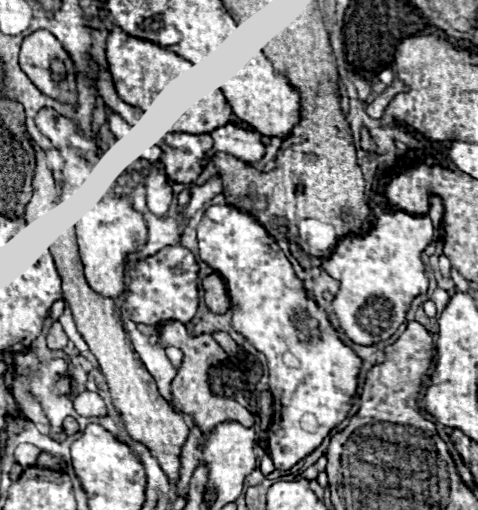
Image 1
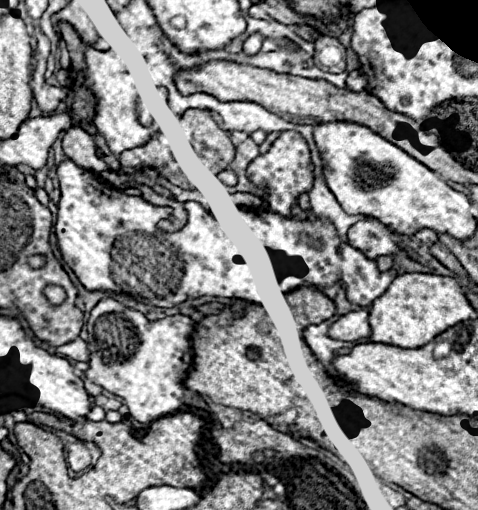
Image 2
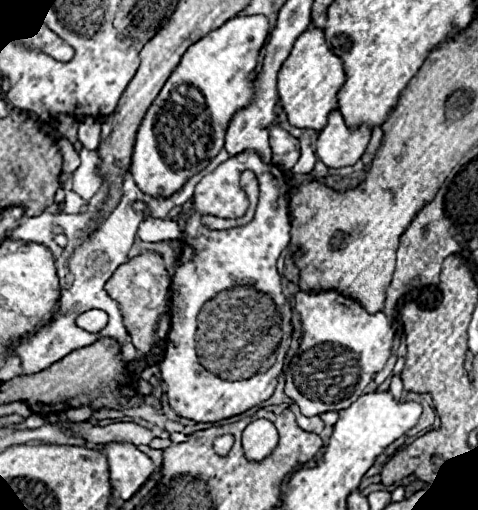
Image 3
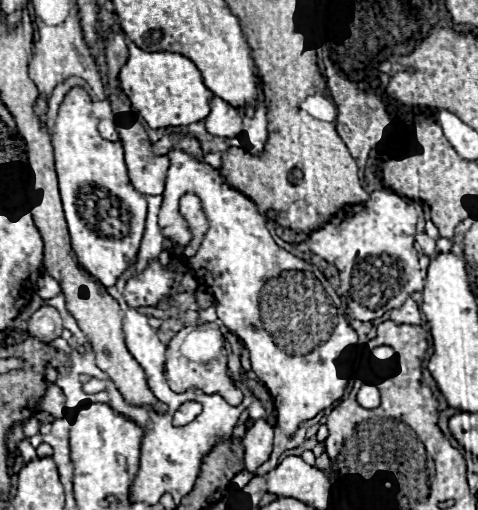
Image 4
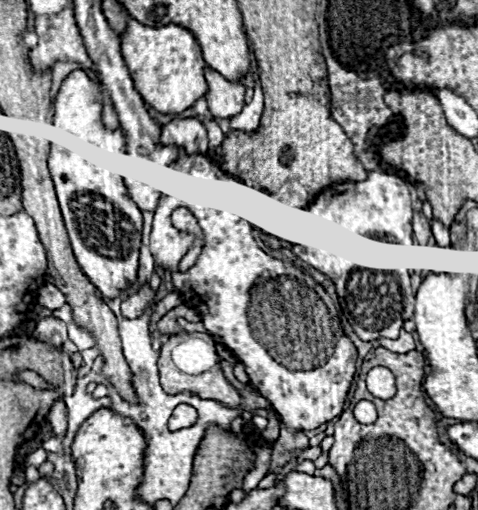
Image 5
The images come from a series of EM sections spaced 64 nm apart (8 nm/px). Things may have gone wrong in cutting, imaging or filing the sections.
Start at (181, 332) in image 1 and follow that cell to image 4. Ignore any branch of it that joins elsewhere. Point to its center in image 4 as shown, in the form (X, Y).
(213, 377)

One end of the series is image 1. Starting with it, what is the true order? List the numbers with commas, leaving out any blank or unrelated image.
1, 2, 4, 5, 3

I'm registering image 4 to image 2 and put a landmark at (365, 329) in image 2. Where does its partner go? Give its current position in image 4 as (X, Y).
(216, 114)

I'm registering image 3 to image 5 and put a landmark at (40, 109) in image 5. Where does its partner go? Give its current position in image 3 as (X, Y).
(211, 16)

